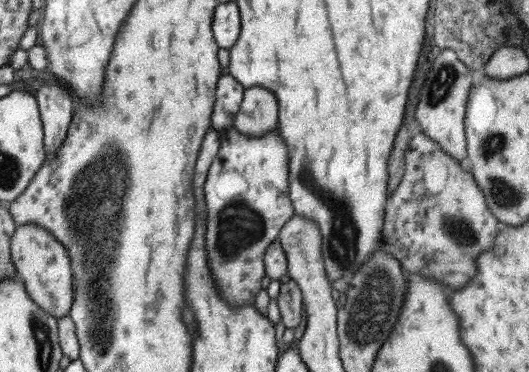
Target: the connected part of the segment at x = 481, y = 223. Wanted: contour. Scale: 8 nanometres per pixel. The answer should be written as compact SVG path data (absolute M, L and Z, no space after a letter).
M423 134L408 139L401 180L383 208L379 242L410 273L440 281L450 291L463 287L475 275L479 255L491 249L499 222L485 205L467 168L447 155Z

